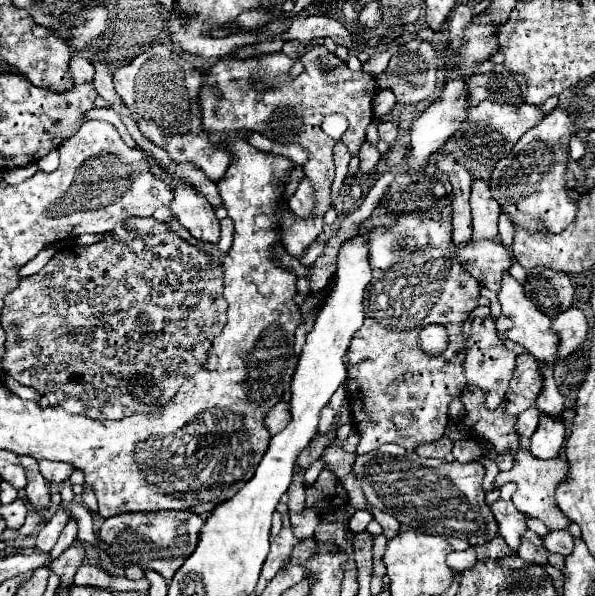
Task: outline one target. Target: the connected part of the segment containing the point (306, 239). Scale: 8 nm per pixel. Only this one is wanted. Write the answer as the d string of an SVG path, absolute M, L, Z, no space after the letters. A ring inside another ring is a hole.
M315 45L311 47L309 53L303 55L301 63L305 65L305 69L297 77L289 77L293 63L295 61L281 51L243 61L233 57L221 59L205 71L199 105L201 105L201 127L209 135L247 129L247 131L257 131L273 141L299 143L301 147L307 149L309 161L305 163L305 173L315 189L315 201L317 201L315 215L299 219L289 211L283 215L283 225L281 225L281 241L285 251L299 259L305 253L305 249L323 231L323 215L329 209L329 193L335 177L335 165L333 165L335 139L327 137L321 131L321 121L325 115L343 113L349 119L349 129L343 133L341 141L349 147L351 155L357 155L361 145L365 143L365 129L373 119L371 107L373 107L373 97L377 93L377 85L375 79L369 77L365 71L357 73L351 71L337 55L331 55L323 45ZM321 63L327 69L321 69ZM257 79L261 83L267 83L267 87L275 89L257 91L253 87Z

